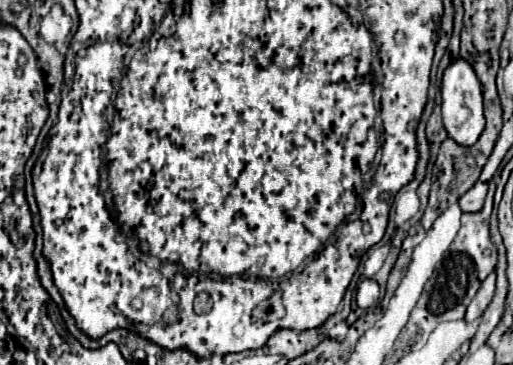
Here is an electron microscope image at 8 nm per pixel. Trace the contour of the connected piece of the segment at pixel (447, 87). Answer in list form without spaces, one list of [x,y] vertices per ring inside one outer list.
[[[459,58],[445,70],[443,84],[441,84],[441,96],[443,96],[443,126],[447,134],[459,146],[473,146],[473,142],[477,142],[477,138],[485,130],[485,116],[483,116],[481,82],[477,80],[469,62]]]

